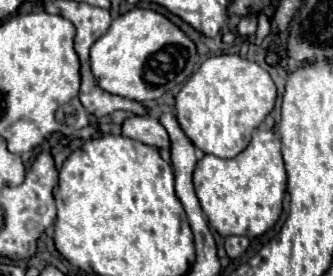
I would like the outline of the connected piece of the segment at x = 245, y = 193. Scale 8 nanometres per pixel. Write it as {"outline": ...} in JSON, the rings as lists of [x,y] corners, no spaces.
{"outline":[[[254,130],[252,140],[236,158],[224,160],[206,154],[194,170],[194,188],[210,226],[226,236],[256,238],[268,232],[282,214],[286,170],[280,152],[280,140],[270,130]]]}

